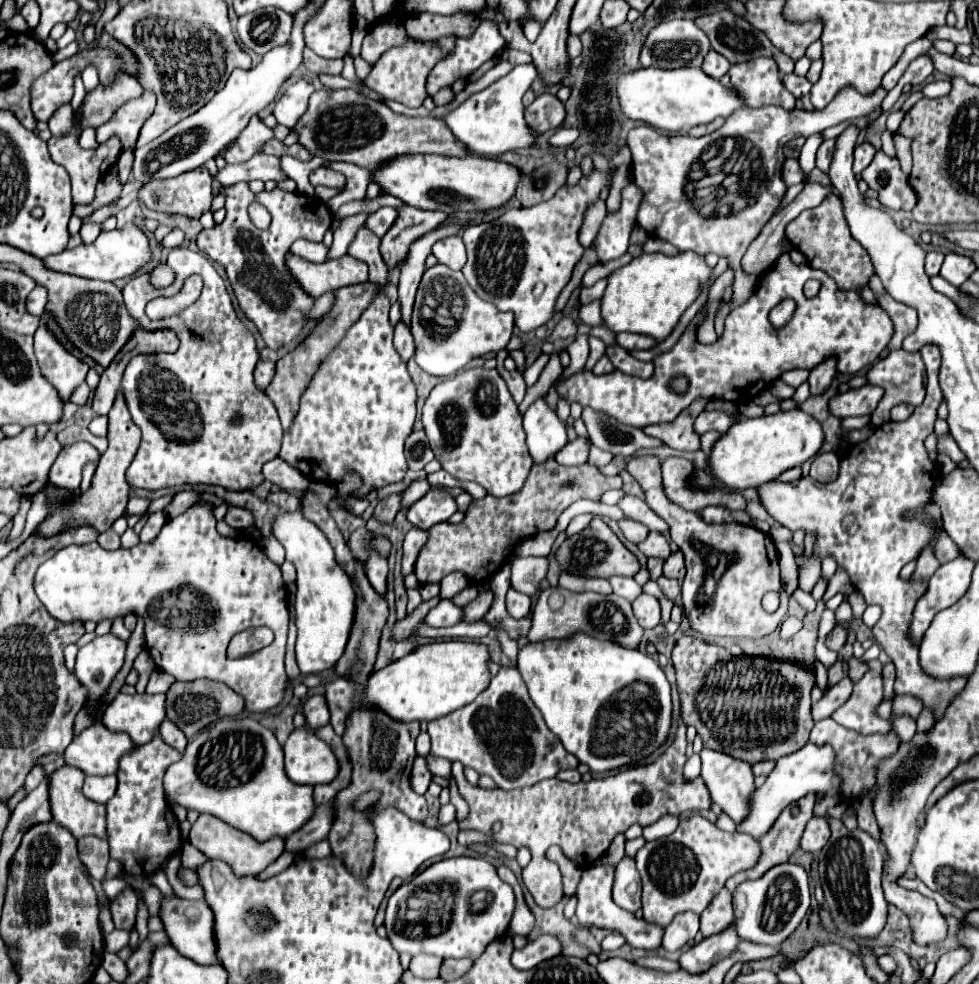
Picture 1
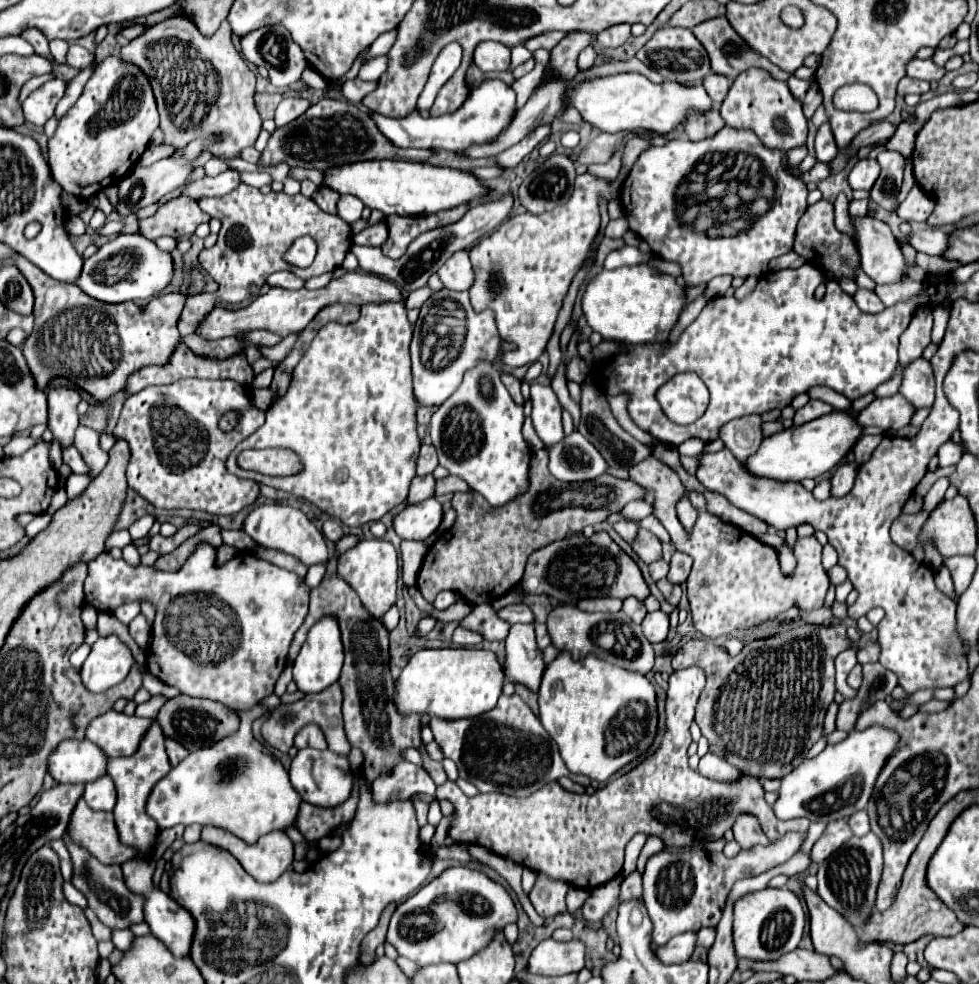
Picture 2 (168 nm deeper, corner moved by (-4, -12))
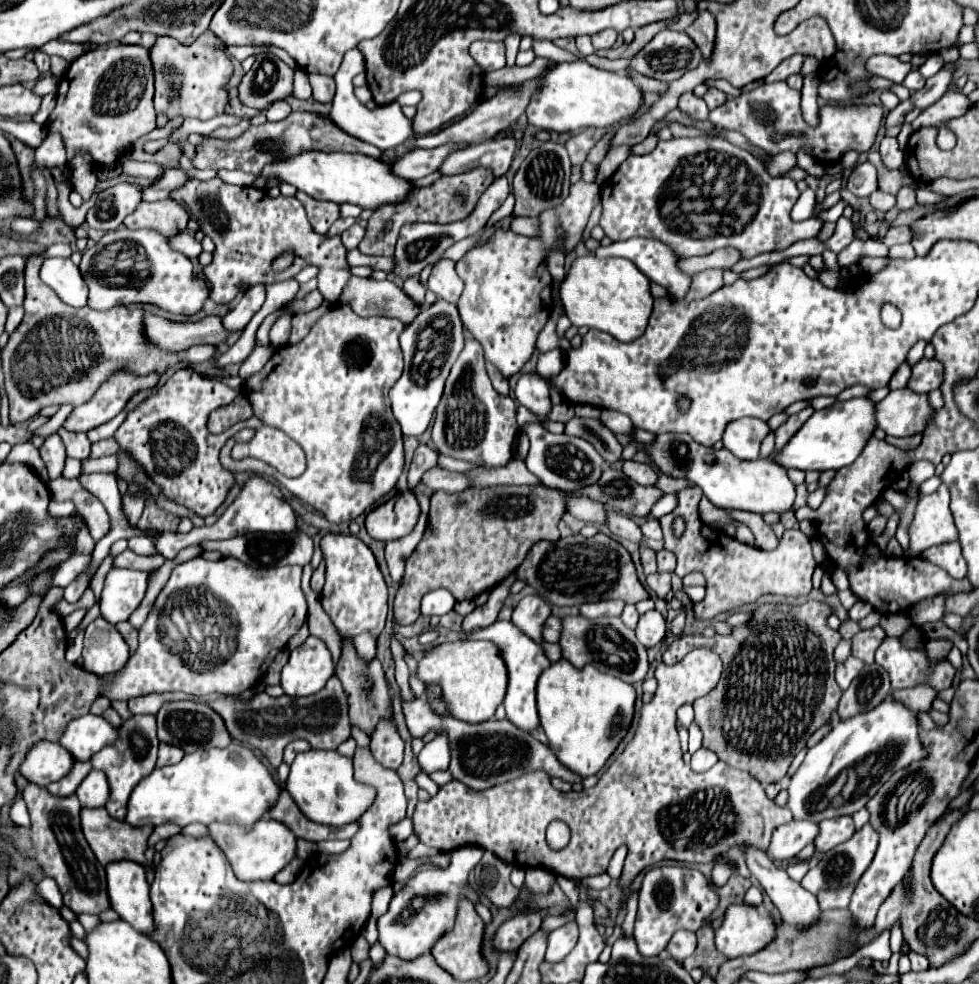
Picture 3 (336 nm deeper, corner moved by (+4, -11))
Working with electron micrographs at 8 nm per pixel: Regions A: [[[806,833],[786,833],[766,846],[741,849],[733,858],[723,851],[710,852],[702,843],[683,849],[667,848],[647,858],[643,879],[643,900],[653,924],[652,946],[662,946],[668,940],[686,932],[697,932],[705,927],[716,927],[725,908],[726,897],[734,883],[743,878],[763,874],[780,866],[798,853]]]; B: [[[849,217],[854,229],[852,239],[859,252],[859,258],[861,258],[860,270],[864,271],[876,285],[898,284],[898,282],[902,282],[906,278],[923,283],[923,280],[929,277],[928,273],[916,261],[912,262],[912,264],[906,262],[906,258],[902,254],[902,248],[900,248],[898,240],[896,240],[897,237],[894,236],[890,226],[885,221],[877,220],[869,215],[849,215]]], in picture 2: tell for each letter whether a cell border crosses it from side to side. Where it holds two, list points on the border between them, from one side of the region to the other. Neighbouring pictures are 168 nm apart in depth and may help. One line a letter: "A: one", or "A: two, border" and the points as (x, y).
A: one
B: one

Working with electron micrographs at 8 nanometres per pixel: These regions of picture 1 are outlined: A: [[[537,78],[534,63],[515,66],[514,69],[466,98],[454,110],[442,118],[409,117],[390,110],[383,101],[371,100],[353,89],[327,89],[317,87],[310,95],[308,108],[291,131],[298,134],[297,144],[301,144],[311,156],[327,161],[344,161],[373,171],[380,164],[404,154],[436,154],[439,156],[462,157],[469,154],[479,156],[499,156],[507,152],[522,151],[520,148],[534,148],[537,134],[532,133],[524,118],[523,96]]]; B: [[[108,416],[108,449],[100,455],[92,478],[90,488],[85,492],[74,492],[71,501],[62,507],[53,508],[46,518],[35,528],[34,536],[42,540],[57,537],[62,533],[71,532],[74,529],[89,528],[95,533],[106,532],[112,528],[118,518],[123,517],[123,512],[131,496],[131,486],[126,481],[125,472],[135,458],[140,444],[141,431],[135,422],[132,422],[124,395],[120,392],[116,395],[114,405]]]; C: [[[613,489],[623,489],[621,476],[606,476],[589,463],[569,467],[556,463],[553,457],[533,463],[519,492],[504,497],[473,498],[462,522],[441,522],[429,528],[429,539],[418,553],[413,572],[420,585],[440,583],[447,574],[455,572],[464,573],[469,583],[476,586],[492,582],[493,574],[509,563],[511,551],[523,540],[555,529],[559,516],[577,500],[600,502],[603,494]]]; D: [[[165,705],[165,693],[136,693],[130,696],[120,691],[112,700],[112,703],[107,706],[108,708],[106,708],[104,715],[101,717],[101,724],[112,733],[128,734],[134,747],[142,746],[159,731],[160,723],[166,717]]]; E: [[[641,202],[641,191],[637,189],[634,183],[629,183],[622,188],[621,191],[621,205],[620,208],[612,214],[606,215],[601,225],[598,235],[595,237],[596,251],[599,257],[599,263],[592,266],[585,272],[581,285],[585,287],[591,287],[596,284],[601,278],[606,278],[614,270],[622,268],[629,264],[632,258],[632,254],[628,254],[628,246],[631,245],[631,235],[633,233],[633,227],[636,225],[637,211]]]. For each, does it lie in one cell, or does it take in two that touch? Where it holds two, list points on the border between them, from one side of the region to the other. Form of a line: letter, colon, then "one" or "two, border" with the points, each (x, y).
A: two, border (440, 118), (449, 131), (467, 147), (470, 153)
B: one
C: one
D: one
E: two, border (626, 253), (617, 258), (599, 262)

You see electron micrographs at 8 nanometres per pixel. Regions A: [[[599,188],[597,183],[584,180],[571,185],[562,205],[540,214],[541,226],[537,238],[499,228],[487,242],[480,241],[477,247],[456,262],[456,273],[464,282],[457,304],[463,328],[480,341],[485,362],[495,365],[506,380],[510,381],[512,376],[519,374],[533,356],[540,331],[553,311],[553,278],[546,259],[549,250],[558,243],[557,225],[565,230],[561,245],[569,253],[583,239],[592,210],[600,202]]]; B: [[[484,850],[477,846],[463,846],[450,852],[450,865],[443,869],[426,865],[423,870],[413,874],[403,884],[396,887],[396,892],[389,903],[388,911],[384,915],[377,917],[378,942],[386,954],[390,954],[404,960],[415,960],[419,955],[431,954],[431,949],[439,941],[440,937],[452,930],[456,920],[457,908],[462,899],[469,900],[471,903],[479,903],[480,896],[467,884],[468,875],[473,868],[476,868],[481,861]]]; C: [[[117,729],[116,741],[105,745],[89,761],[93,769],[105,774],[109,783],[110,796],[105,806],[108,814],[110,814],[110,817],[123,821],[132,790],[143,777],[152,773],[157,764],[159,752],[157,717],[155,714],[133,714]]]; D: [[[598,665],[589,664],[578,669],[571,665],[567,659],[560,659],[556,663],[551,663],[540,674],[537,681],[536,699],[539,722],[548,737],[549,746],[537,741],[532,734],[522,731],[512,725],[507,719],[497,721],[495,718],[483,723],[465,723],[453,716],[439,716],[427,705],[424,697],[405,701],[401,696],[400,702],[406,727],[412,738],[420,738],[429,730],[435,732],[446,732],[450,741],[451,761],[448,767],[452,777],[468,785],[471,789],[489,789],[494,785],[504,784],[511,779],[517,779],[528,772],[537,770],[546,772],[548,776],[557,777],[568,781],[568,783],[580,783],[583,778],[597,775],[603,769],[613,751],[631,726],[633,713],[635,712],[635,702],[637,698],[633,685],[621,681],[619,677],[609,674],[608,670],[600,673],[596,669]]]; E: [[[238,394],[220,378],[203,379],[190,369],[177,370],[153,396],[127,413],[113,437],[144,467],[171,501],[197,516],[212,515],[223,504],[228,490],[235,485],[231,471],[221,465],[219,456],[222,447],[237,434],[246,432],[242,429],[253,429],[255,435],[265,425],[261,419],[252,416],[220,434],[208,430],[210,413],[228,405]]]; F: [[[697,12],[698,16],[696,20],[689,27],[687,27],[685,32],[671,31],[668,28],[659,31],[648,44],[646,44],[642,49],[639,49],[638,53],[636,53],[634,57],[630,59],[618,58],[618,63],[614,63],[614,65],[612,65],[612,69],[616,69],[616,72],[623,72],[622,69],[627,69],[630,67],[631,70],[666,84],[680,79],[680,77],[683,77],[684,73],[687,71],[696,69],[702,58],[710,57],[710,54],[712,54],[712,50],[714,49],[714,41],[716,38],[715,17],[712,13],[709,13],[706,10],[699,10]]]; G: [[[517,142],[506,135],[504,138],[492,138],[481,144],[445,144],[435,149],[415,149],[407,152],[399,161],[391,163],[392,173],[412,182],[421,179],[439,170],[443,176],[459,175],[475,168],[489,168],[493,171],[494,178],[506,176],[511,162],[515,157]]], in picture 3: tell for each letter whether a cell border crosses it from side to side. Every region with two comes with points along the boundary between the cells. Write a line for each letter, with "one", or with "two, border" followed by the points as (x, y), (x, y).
A: one
B: one
C: one
D: two, border (549, 746), (555, 756), (569, 770), (583, 777)
E: one
F: two, border (685, 31), (695, 42), (703, 57)
G: two, border (467, 146), (451, 151), (443, 159), (438, 167), (439, 169)

